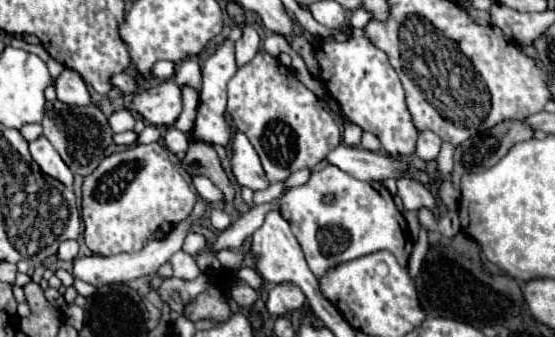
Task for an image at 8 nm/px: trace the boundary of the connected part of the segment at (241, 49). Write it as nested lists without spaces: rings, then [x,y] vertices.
[[[246,25],[242,29],[242,37],[236,41],[236,65],[246,65],[256,55],[256,51],[260,51],[260,37],[250,25]]]

